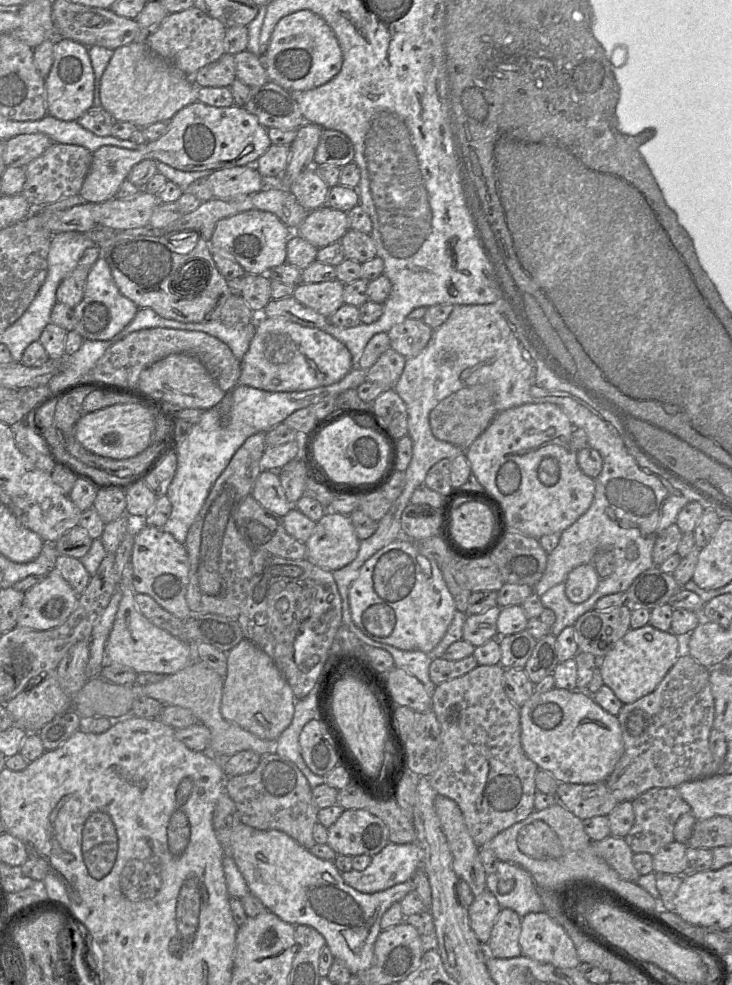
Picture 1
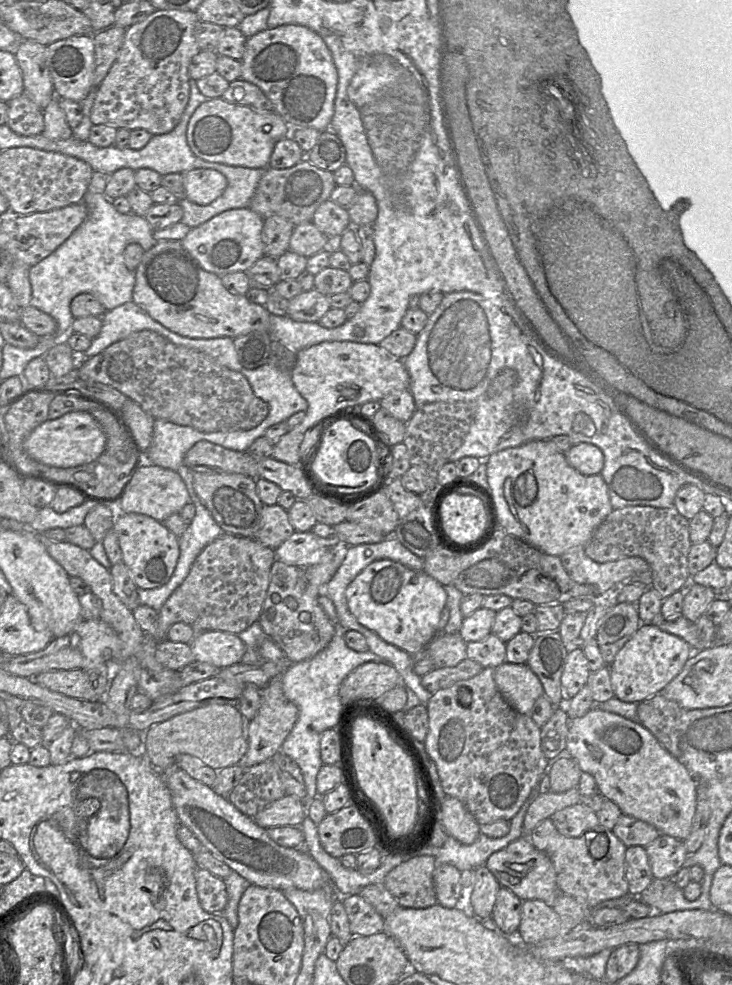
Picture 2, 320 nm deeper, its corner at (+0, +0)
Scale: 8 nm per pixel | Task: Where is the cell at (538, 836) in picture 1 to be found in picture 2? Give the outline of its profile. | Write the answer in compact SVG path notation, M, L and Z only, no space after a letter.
M547 818L534 828L529 839L537 850L550 858L559 892L574 897L588 909L596 909L601 902L629 892L625 873L627 847L612 830L598 825L582 836L566 837L556 829L551 818Z

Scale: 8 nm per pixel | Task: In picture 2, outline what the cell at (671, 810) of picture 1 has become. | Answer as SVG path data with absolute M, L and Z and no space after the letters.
M621 814L612 831L626 847L645 847L660 835L654 826L625 814Z

